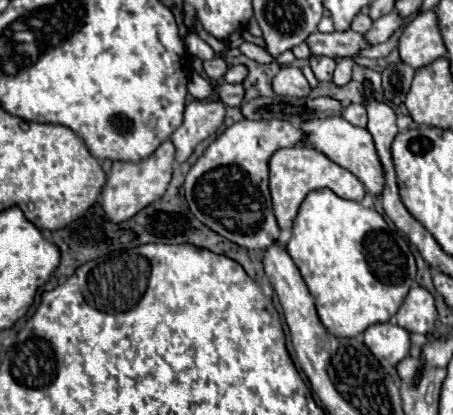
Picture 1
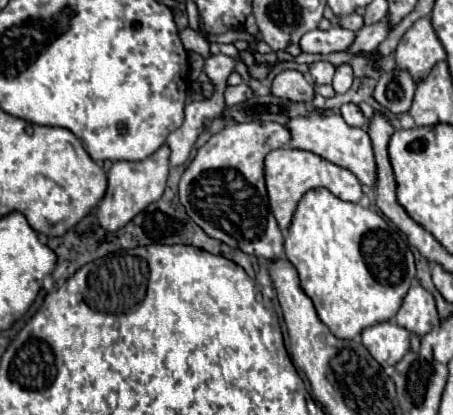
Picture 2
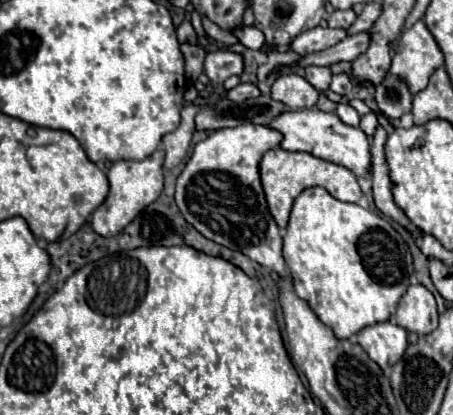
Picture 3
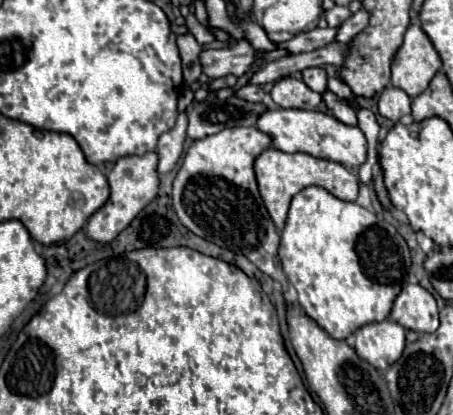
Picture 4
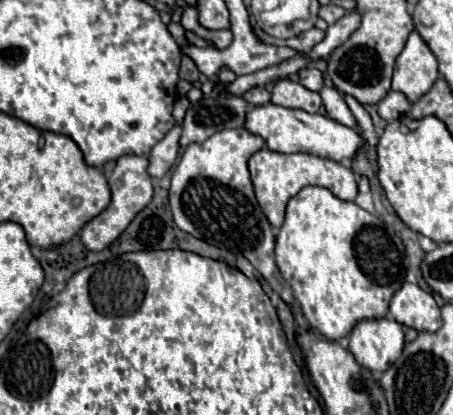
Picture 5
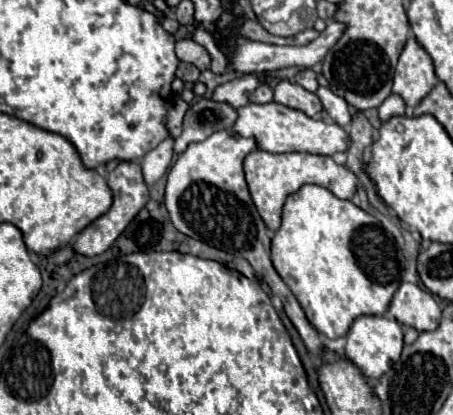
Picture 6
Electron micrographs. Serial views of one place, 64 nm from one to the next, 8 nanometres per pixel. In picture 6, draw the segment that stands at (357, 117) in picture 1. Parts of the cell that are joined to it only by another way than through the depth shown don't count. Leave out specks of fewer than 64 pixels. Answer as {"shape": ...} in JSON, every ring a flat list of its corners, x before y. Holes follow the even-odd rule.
{"shape":[[322,86,316,90,316,94,318,94,318,98,322,100,324,110,328,112,328,116,330,116,336,124,348,126,348,124,352,122,352,114,350,114,348,102,346,102,344,98,336,96,330,88,322,88]]}

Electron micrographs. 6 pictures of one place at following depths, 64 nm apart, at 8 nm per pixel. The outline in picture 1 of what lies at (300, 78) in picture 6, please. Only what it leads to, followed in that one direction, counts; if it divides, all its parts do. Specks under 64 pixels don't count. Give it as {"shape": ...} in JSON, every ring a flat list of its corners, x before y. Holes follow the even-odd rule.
{"shape":[[312,56,310,68,312,68,314,76,318,78,318,82,330,82,334,68,336,68,336,60,328,58,328,56]]}

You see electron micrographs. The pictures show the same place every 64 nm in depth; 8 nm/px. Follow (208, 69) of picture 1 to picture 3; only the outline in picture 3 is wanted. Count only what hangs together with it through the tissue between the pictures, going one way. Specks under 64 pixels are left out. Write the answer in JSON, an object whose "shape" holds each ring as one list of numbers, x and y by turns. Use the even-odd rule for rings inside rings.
{"shape":[[218,50,218,52,208,52,206,62,204,62,204,72,210,78,214,92,222,92,222,84,228,76,232,74,242,74,244,60,240,54,230,52,230,50]]}

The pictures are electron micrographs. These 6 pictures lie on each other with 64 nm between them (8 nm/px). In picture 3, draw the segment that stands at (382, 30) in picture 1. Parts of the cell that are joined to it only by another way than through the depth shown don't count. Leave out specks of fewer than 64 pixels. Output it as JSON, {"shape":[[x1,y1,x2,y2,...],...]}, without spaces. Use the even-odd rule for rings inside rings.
{"shape":[[358,32,358,34,348,36,348,38,342,40,340,44,324,50,324,52,306,54,300,64,302,64,302,66,306,66,306,64,328,66,328,64,334,64,334,62,340,62,340,60,354,60,354,58,358,58,362,52,366,52,368,46,370,46,370,32]]}

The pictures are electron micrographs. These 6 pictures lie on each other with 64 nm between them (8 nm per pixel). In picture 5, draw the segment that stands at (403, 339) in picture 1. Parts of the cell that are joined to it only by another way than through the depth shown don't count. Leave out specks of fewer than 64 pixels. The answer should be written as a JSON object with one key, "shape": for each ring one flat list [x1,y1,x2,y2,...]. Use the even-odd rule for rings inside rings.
{"shape":[[362,320,350,334,350,352,372,372,388,370,402,352,404,328,396,320]]}

